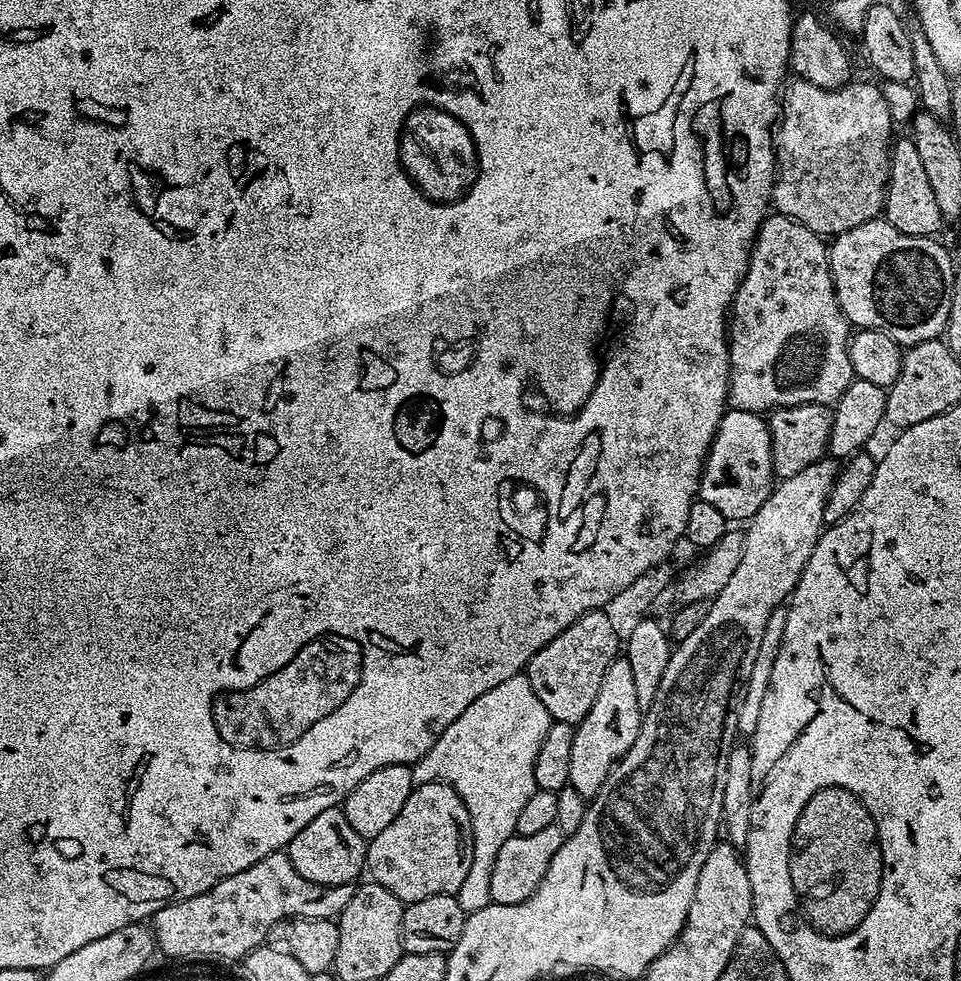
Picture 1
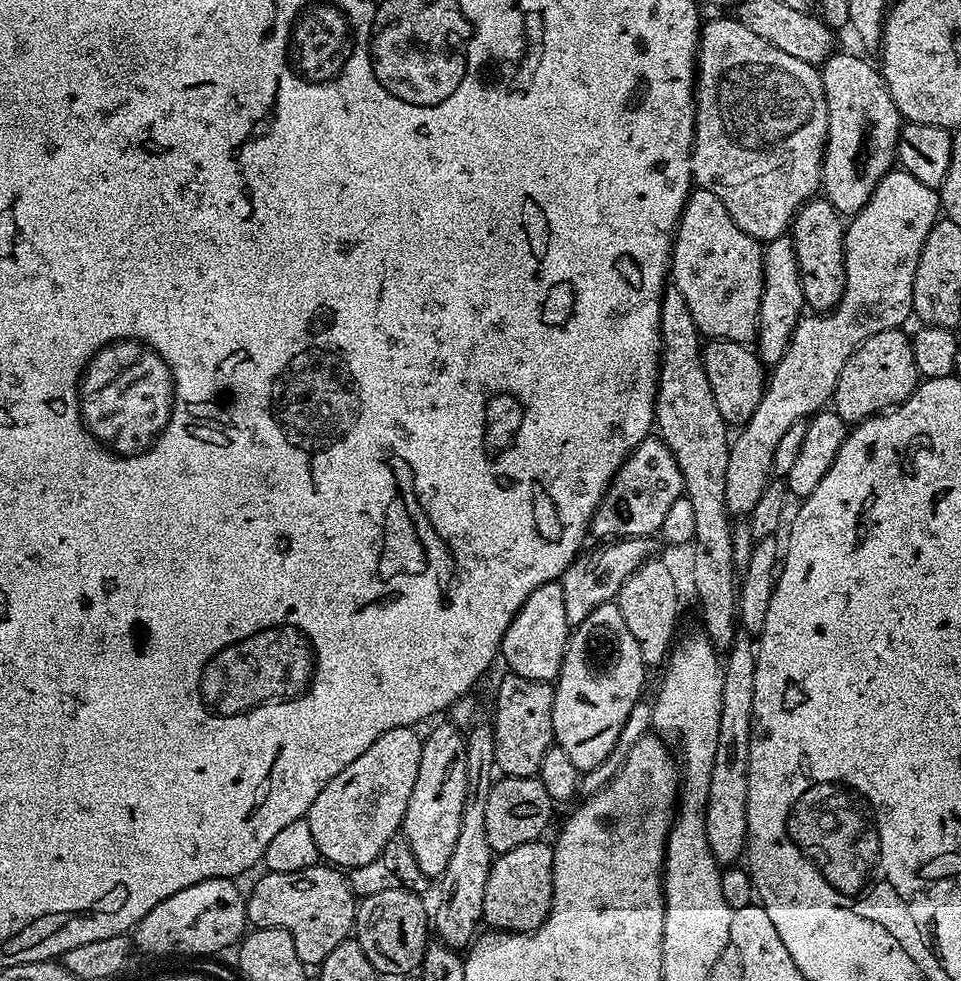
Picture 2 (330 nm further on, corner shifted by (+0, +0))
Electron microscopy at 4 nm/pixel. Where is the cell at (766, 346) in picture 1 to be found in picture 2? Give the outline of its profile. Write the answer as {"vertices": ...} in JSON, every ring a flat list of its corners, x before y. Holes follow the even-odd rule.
{"vertices":[[697,187,688,194,672,241,670,280,682,298,686,298,690,318,694,318,694,326,701,337,746,345,751,345,757,339,760,299,764,289,764,249,761,241,743,232,732,221,726,206,722,206,722,202,718,202,710,190]]}

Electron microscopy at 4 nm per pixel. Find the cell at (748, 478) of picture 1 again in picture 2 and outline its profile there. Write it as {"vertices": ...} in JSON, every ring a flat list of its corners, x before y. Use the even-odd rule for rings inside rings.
{"vertices":[[649,434,622,462,612,480,612,487,600,499,592,516,591,535,601,536,599,539,604,542,630,536,655,537,670,506,674,506,674,502,678,502,682,495,682,470,678,470,674,454,664,445,659,435]]}

